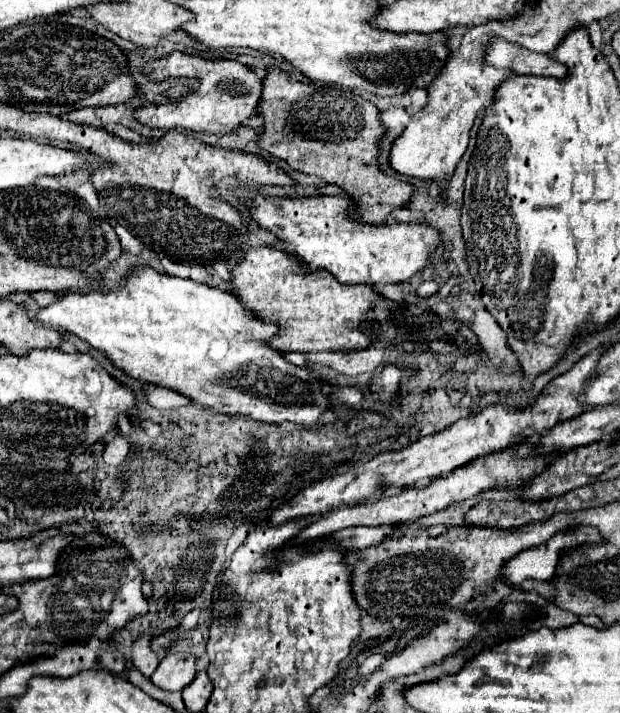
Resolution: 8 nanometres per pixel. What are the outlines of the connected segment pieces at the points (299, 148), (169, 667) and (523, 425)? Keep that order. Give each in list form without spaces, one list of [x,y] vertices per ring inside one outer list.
[[[266,66],[266,76],[262,82],[264,82],[262,96],[260,96],[256,114],[264,118],[264,134],[258,138],[258,146],[264,152],[268,152],[274,158],[286,160],[290,168],[302,174],[320,176],[324,182],[342,188],[354,200],[356,210],[352,212],[352,220],[356,222],[382,224],[390,216],[392,210],[402,208],[410,200],[412,186],[408,186],[406,182],[394,180],[392,176],[384,176],[378,170],[376,136],[380,138],[384,134],[384,126],[378,120],[378,108],[372,102],[356,94],[344,96],[344,94],[328,92],[328,88],[322,88],[320,84],[296,82],[282,70],[278,70],[276,66]]]
[[[168,654],[156,672],[152,674],[152,682],[168,692],[184,690],[196,674],[196,658],[192,654]]]
[[[604,348],[590,352],[588,356],[578,360],[568,372],[550,380],[544,386],[544,390],[540,392],[540,396],[524,408],[514,408],[514,406],[508,406],[508,404],[490,404],[490,406],[482,408],[480,412],[470,414],[470,416],[454,422],[452,426],[436,432],[436,434],[420,438],[418,442],[410,444],[404,450],[380,452],[370,462],[352,466],[346,474],[334,474],[330,478],[322,478],[318,482],[312,482],[310,486],[304,486],[304,490],[300,490],[292,498],[292,502],[274,508],[272,522],[282,524],[282,522],[296,518],[296,516],[324,514],[324,512],[338,510],[338,508],[344,508],[344,506],[352,506],[356,500],[380,498],[388,492],[388,488],[400,490],[400,488],[410,486],[410,484],[426,484],[426,482],[434,480],[436,476],[448,474],[448,472],[452,472],[460,466],[470,464],[476,458],[482,458],[482,456],[488,456],[492,452],[506,450],[510,446],[538,438],[542,432],[550,430],[558,422],[570,420],[570,418],[580,414],[580,404],[576,400],[576,394],[582,388],[584,380],[588,376],[592,376],[592,372],[596,370],[598,358],[602,356],[602,352],[604,352]]]

